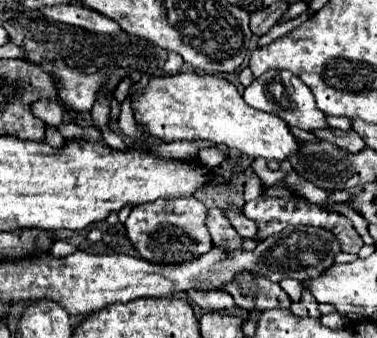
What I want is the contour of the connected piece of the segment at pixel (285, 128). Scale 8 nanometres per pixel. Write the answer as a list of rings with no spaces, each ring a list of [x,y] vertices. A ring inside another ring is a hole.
[[[178,73],[178,75],[164,75],[164,77],[152,77],[148,87],[136,91],[132,97],[132,111],[138,123],[144,125],[144,129],[158,137],[160,141],[212,141],[212,143],[224,143],[230,149],[238,149],[240,153],[256,159],[264,157],[266,161],[278,161],[298,155],[300,141],[292,135],[290,125],[282,121],[280,117],[274,117],[274,113],[262,113],[260,109],[254,109],[244,103],[238,89],[220,77],[214,75],[198,75],[198,73]]]

